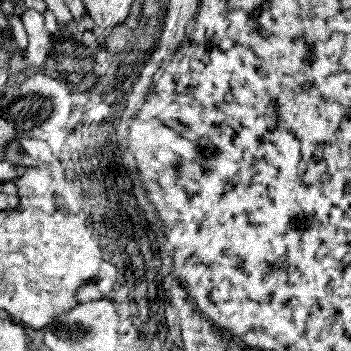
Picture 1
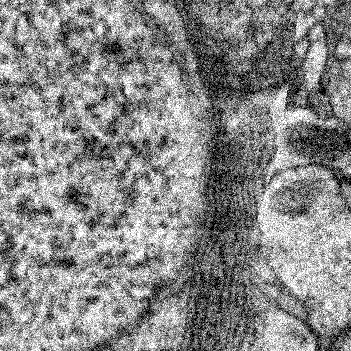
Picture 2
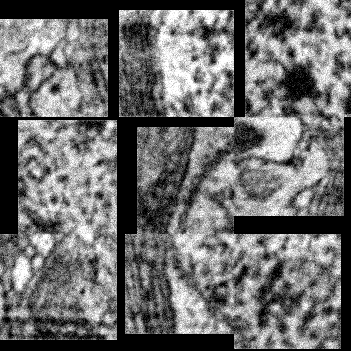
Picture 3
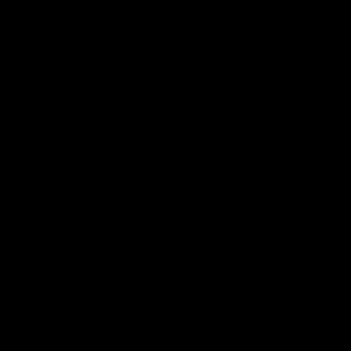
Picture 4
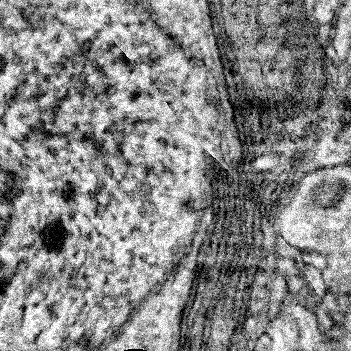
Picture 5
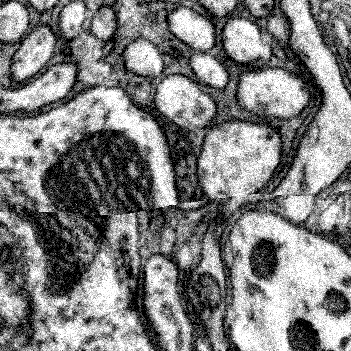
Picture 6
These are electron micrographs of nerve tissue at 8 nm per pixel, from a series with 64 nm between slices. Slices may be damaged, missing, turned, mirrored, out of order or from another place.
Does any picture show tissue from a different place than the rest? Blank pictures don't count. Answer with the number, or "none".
6

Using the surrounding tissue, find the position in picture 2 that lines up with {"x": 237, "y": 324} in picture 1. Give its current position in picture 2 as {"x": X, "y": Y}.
{"x": 97, "y": 323}

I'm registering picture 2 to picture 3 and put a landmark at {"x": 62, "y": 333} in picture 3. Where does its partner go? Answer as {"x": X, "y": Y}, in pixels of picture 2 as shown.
{"x": 278, "y": 73}

